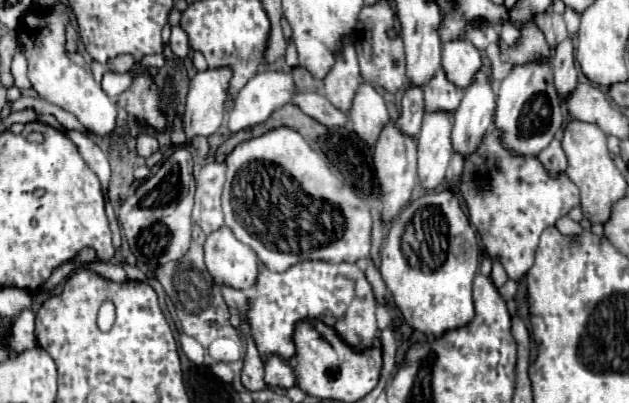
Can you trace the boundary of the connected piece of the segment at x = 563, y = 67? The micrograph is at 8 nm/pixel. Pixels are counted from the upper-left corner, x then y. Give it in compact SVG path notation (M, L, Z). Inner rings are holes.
M565 38L555 46L555 54L551 58L553 66L553 78L555 78L555 88L561 98L573 92L577 86L577 70L575 70L575 58L573 58L573 42L571 38Z

